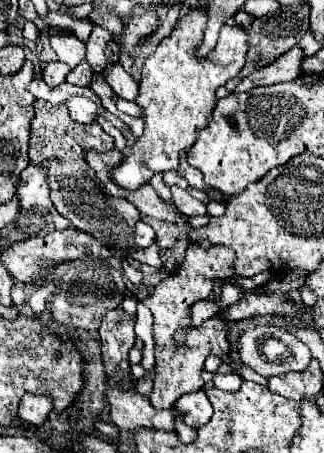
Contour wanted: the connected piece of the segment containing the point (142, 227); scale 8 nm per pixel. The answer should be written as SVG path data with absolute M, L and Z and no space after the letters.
M140 222L140 224L136 226L136 246L138 246L138 248L148 248L152 242L154 242L154 232L152 232L152 228L150 228L148 224Z

